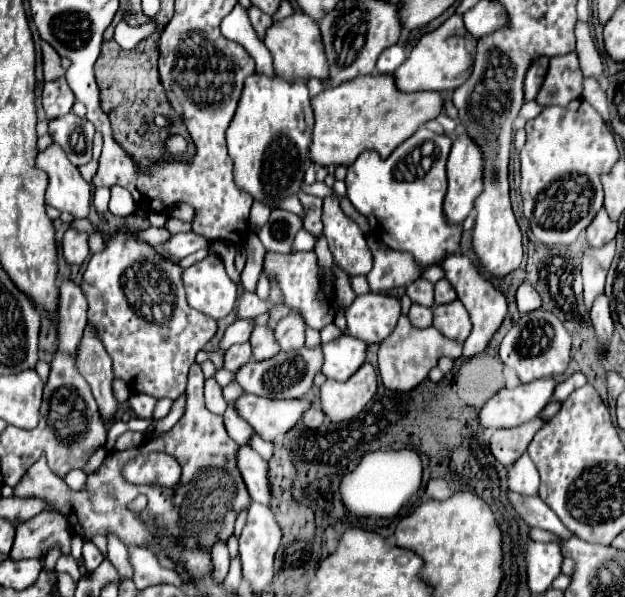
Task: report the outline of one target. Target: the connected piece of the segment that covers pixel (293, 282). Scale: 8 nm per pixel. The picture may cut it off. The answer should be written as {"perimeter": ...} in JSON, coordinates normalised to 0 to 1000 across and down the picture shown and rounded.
{"perimeter":[[[490,420],[490,424],[474,424],[474,427],[442,427],[442,424],[426,424],[422,434],[422,454],[429,464],[445,464],[445,474],[454,491],[458,514],[464,518],[480,518],[486,524],[490,544],[499,551],[515,551],[525,541],[534,538],[531,514],[525,504],[518,504],[509,487],[512,487],[512,471],[509,471],[509,444],[506,444],[506,424]]]}

